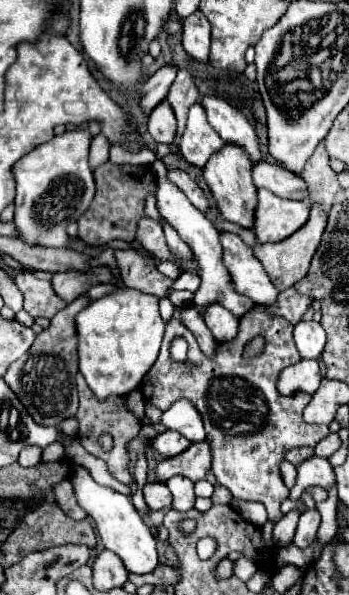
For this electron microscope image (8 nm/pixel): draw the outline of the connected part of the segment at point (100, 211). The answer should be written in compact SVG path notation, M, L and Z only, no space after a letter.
M101 164L95 168L95 184L97 192L89 206L89 210L77 220L79 224L79 238L87 244L107 244L115 238L133 242L137 222L143 218L145 198L147 194L157 192L157 180L149 166L115 166L115 164Z

